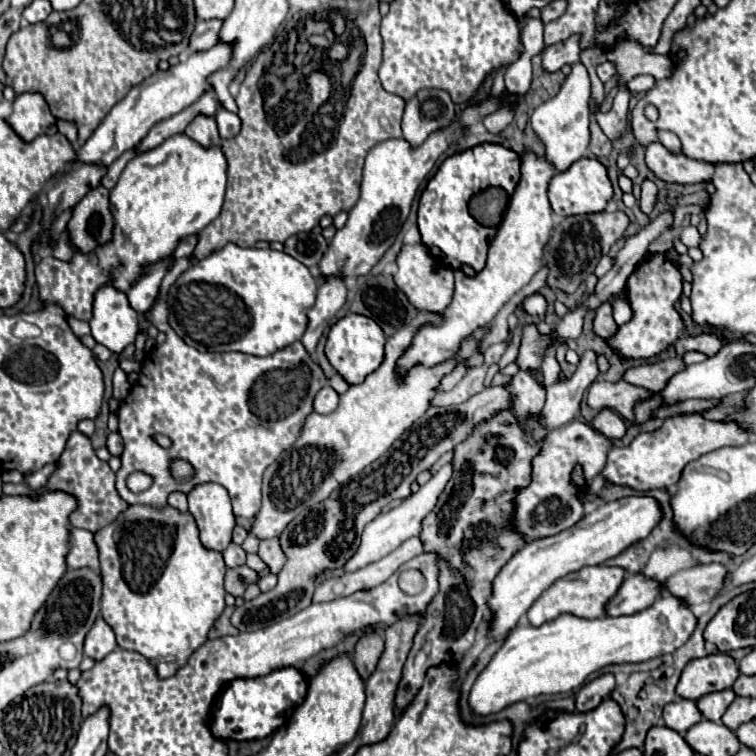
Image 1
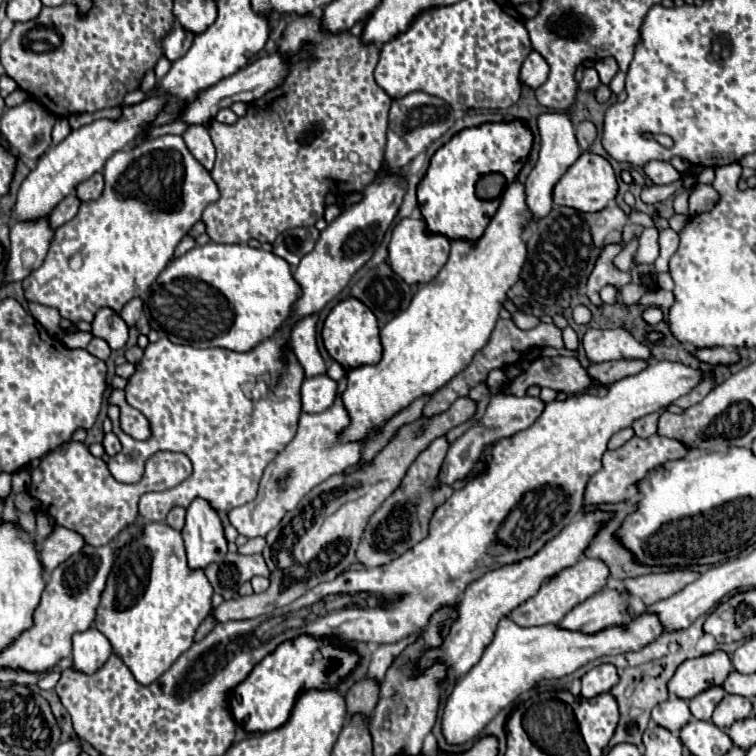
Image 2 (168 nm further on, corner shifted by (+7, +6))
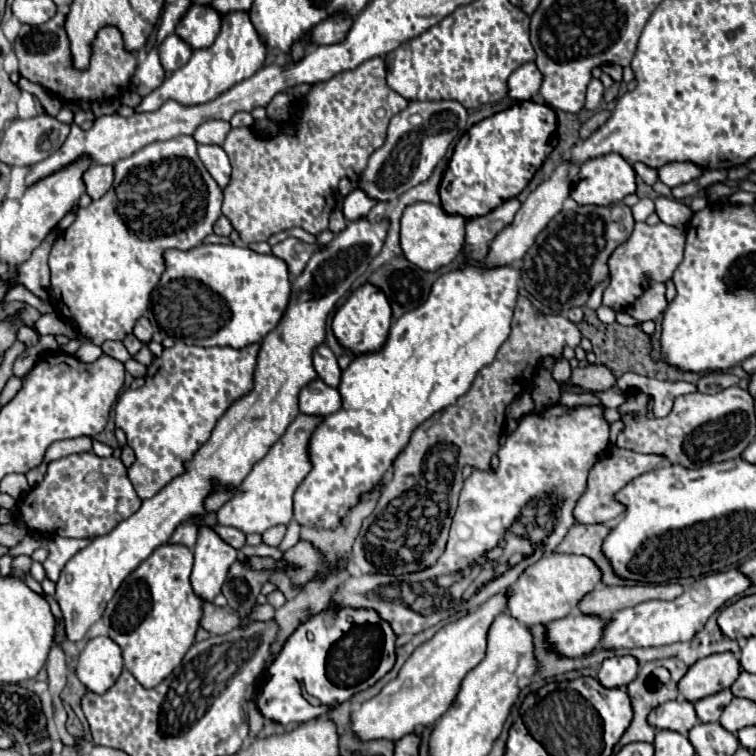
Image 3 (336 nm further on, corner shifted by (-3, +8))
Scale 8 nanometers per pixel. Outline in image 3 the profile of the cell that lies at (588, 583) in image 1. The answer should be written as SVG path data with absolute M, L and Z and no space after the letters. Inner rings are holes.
M550 554L542 560L534 562L530 568L526 568L520 578L506 590L508 598L508 612L518 622L524 622L526 626L534 624L548 624L552 620L564 618L568 612L576 608L576 604L594 590L596 584L600 584L600 570L598 566L586 558L586 556L566 556L566 554Z

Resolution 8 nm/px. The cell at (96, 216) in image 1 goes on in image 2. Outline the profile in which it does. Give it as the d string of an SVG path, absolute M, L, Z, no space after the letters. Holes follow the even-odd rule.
M96 172L92 178L84 180L84 182L76 188L78 200L98 200L100 194L102 194L102 188L104 188L104 178L102 178L100 172Z

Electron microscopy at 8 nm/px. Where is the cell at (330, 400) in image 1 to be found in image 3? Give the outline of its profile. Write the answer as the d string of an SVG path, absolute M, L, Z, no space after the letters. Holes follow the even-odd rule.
M320 378L310 382L300 392L300 412L306 416L328 416L342 406L342 398L336 388L326 386Z

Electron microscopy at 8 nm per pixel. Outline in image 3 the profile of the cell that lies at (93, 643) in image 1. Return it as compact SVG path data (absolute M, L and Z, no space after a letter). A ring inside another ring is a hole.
M108 636L90 638L76 662L76 676L88 692L104 694L122 672L122 650Z

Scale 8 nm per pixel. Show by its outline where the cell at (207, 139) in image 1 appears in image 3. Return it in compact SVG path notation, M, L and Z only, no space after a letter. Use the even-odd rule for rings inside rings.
M198 144L198 156L204 162L206 170L210 172L210 176L216 180L216 184L224 190L228 186L228 182L230 182L232 166L230 166L230 160L228 160L226 152L222 150L222 146Z

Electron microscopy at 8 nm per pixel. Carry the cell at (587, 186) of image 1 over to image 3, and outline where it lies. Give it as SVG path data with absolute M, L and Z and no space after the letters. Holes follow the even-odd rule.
M606 154L584 162L570 190L578 204L608 206L636 192L636 172L620 154Z

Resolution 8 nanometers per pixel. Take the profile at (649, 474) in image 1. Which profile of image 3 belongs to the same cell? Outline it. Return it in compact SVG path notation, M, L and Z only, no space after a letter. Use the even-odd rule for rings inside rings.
M618 446L610 448L610 452L604 454L602 458L598 458L594 468L590 470L586 492L582 492L582 496L578 498L578 504L574 506L574 520L576 520L576 524L608 524L610 520L618 518L624 512L624 506L614 500L614 494L620 488L624 488L632 478L658 468L662 462L664 462L662 456L636 454L636 452L622 450Z

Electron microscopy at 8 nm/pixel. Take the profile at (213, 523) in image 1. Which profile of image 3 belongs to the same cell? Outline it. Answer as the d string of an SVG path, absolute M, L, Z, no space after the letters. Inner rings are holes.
M206 524L198 530L194 546L194 570L190 576L192 590L202 602L212 602L228 576L228 568L236 562L238 552L220 540L220 536Z

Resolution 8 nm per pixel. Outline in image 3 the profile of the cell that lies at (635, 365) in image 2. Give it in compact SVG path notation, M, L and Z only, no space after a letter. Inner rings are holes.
M578 366L572 370L570 380L564 382L562 388L578 386L578 388L590 390L590 392L604 392L604 390L610 390L614 386L614 382L616 382L616 378L606 366Z

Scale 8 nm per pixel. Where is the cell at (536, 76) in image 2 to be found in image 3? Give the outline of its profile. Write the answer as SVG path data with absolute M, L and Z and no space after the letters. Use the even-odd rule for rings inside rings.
M534 62L524 64L522 68L514 70L510 74L510 80L506 82L506 86L510 88L510 96L512 100L530 100L532 96L538 94L542 84L542 74L538 72Z

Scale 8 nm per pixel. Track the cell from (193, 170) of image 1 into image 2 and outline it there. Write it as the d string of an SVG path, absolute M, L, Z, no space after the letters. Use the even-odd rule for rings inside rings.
M170 134L112 154L112 158L104 166L104 180L106 186L102 196L96 202L82 202L78 214L56 230L44 264L22 282L28 302L54 306L56 310L60 310L62 318L68 318L72 322L92 322L96 310L102 306L110 306L120 312L130 298L142 296L152 280L168 266L174 248L200 220L204 208L216 202L220 196L220 190L210 172L204 170L204 166L200 166L200 162L190 154L182 136Z

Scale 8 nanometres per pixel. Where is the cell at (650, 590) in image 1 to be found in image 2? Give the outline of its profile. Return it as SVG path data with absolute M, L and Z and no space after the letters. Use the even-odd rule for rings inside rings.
M602 590L576 608L572 608L560 622L562 628L594 634L602 628L624 622L624 610L630 610L630 594L626 590Z

